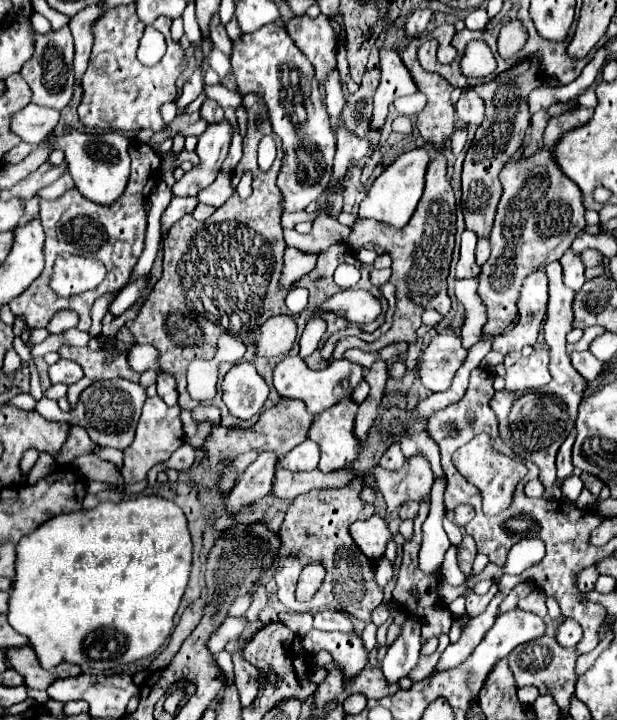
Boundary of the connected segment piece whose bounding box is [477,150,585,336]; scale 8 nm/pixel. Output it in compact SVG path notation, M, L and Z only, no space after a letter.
M539 150L527 160L509 162L501 172L503 196L489 236L491 256L481 268L477 290L487 308L487 322L483 326L487 336L503 334L515 320L519 288L527 274L559 260L569 250L573 238L585 228L583 196L577 184L555 166L551 154Z

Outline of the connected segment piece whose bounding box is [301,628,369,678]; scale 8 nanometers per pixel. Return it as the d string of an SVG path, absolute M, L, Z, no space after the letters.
M311 628L301 638L309 656L327 650L341 666L347 678L353 678L369 664L369 652L363 646L363 640L357 634L341 634L341 632L321 632Z

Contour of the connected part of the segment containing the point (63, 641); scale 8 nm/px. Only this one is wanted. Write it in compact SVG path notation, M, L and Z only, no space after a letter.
M159 496L103 502L91 510L59 514L17 544L7 620L13 630L29 640L39 664L47 670L61 662L95 670L111 670L135 662L159 650L171 634L173 616L189 580L191 550L193 544L183 510Z

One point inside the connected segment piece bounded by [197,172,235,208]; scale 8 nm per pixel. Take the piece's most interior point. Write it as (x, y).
(216, 194)

